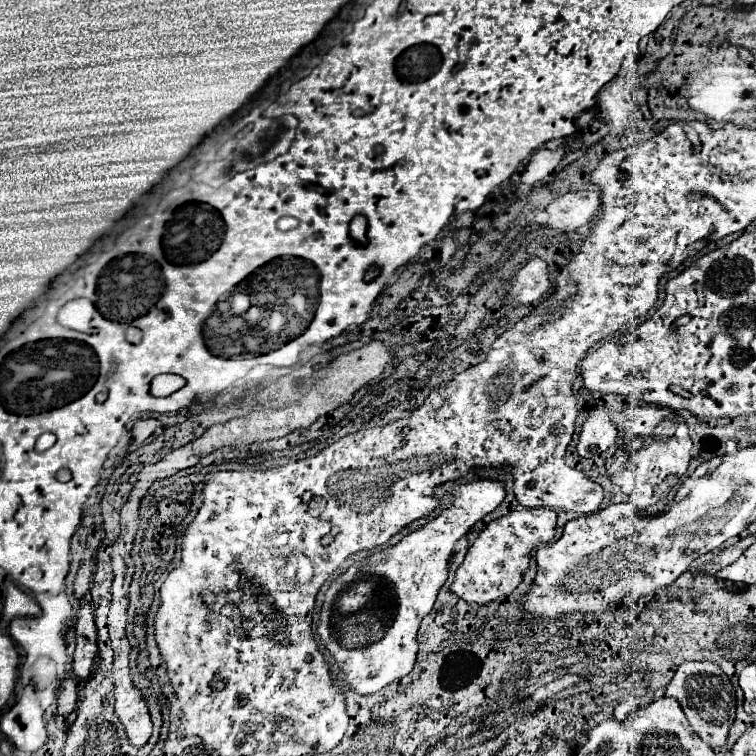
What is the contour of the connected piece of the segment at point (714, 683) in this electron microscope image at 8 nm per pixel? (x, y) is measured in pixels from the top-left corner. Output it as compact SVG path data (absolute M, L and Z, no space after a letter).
M688 661L682 663L666 687L666 695L678 699L682 711L686 713L690 725L694 727L696 735L706 741L710 747L722 747L726 745L728 729L734 721L734 711L736 711L736 695L730 679L726 673L716 665L708 661Z

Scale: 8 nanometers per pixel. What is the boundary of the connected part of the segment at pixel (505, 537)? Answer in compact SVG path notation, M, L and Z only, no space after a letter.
M536 509L510 511L488 523L470 545L464 563L456 569L456 581L450 591L468 603L490 603L498 597L510 595L528 571L532 549L550 543L552 531L550 525L536 525Z

